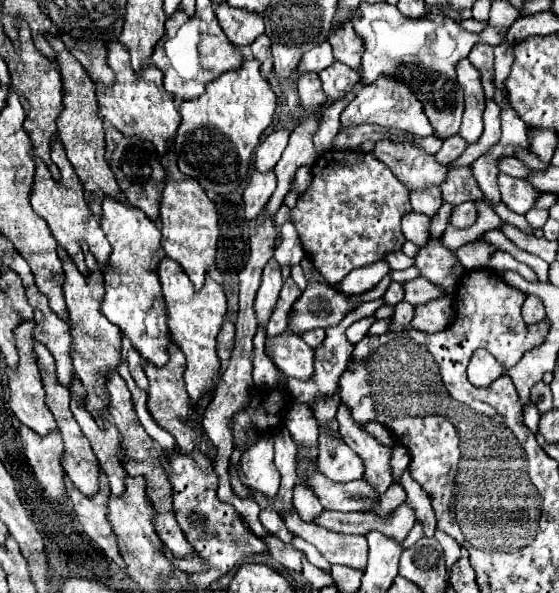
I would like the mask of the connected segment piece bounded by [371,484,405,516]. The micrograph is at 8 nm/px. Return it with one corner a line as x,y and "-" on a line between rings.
393,484
385,494
379,496
379,502
371,508
373,514
387,516
389,512
395,512
405,502
405,490
401,490
399,484

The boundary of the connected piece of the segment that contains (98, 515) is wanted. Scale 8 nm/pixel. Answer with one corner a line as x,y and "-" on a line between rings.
101,474
101,488
93,496
85,496
85,494
77,492
77,488
73,488
73,482
69,478
65,478
65,488
67,488
67,496
75,508
77,520
81,522
83,530
89,534
89,538
93,542
97,542
103,548
103,552
117,566
121,566
125,570
125,562
119,554
115,534
111,530
111,524
107,522
107,500
111,494
107,476

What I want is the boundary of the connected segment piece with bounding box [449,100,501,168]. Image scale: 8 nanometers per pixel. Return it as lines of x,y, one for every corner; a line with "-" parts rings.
487,100
487,108
485,108
483,113
483,122
484,131
481,140
471,144
471,146
467,146
463,156
455,164
451,164
449,168
471,164
473,160
477,160
477,156
483,156
493,144
497,144
497,140
501,138
501,108
493,100

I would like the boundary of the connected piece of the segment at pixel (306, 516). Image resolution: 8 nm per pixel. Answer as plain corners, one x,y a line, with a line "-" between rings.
299,482
295,486
295,494
293,494
293,506
297,508
301,520
305,522
313,522
315,516
319,516
323,512
321,502
317,500
317,496
313,494
311,488
307,488
303,482

